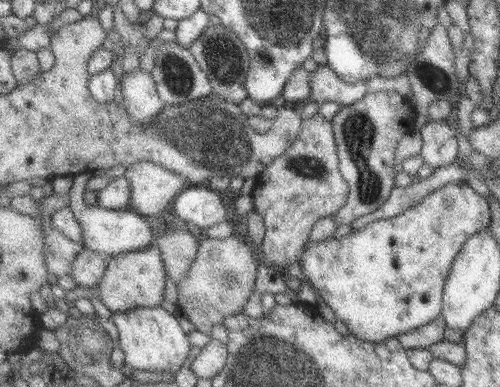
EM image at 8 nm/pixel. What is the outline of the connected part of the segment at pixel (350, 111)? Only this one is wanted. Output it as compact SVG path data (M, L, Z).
M381 91L368 93L360 103L342 106L340 112L331 121L335 130L335 140L340 144L340 150L338 150L340 171L351 188L347 203L333 216L338 225L352 224L358 218L376 212L388 200L391 192L395 189L394 186L396 186L394 184L394 180L396 180L396 154L400 142L407 135L416 131L414 113L414 106L407 96L400 96L396 92Z

